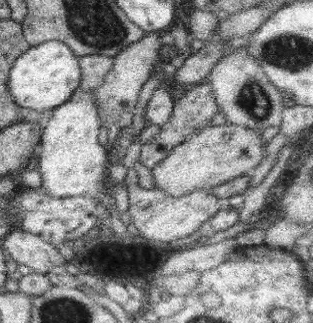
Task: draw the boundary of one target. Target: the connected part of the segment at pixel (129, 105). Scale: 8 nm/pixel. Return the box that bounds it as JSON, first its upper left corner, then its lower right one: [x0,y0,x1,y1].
[92,32,167,128]

